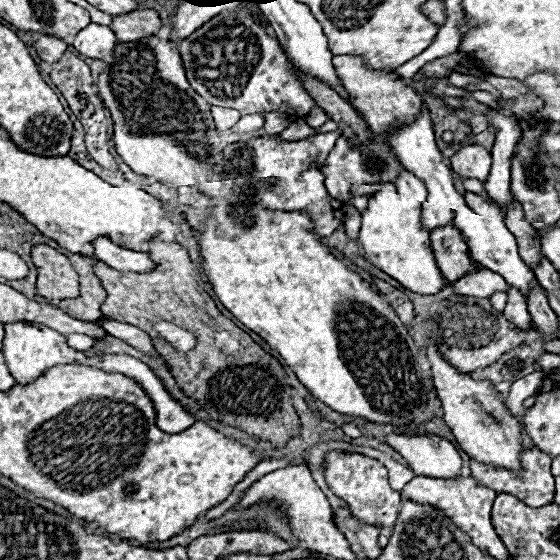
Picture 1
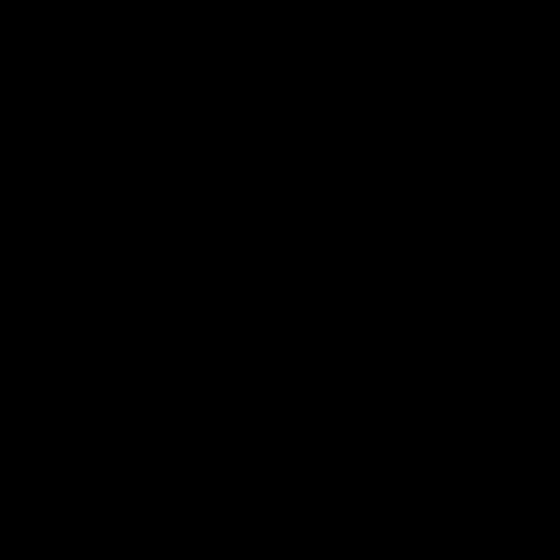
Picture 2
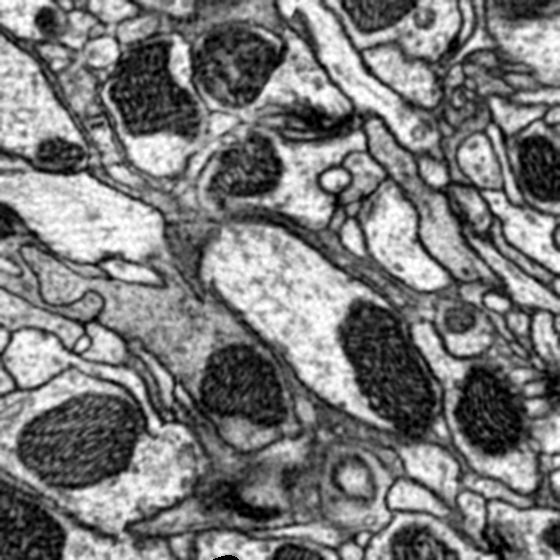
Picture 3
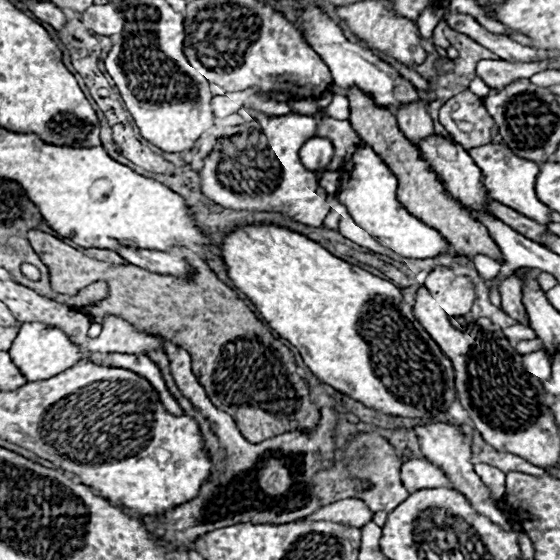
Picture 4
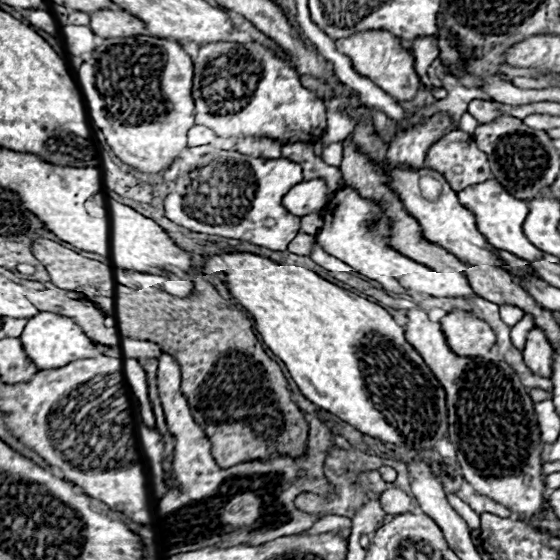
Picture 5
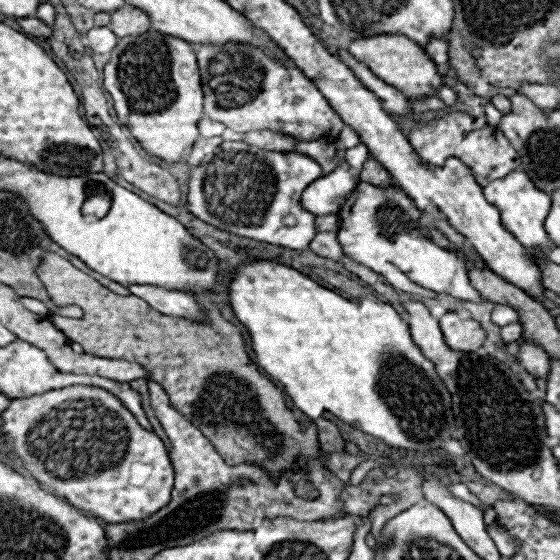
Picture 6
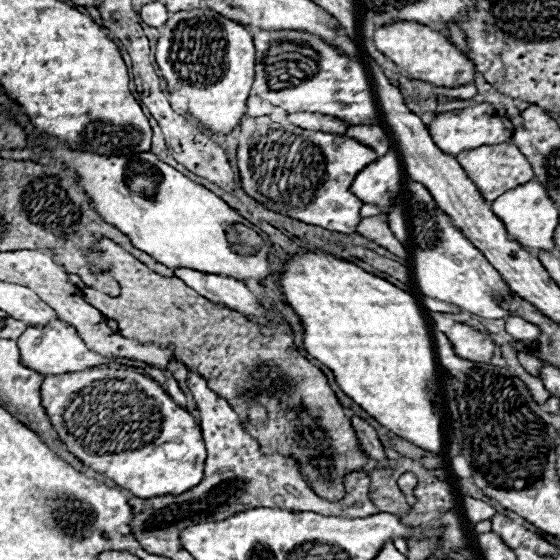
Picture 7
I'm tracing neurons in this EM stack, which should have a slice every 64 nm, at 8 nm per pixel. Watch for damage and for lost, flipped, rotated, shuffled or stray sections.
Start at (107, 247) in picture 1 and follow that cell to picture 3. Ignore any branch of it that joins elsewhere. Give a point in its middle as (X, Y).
(122, 270)

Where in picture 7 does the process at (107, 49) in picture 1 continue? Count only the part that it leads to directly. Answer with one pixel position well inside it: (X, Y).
(155, 14)

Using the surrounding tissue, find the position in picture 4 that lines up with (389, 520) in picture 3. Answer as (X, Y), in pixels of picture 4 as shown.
(404, 496)

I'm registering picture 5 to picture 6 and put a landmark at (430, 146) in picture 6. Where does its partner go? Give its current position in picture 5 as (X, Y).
(411, 139)

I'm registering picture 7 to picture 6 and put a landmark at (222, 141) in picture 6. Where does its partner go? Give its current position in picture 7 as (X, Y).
(274, 122)

